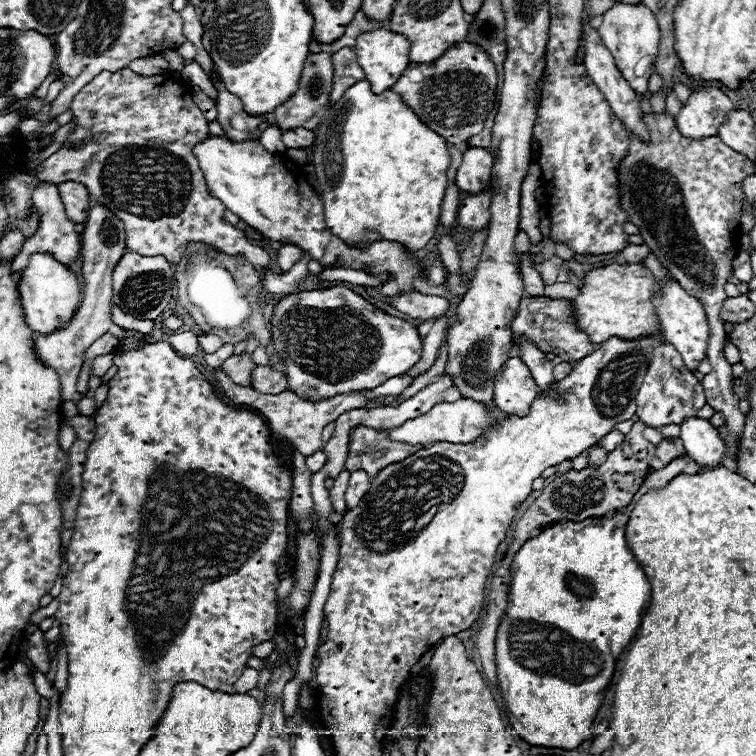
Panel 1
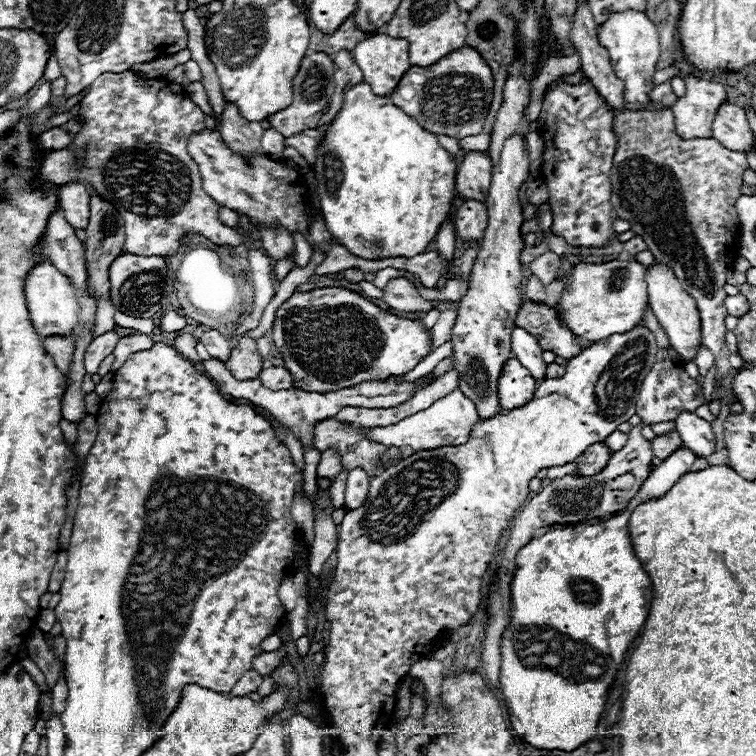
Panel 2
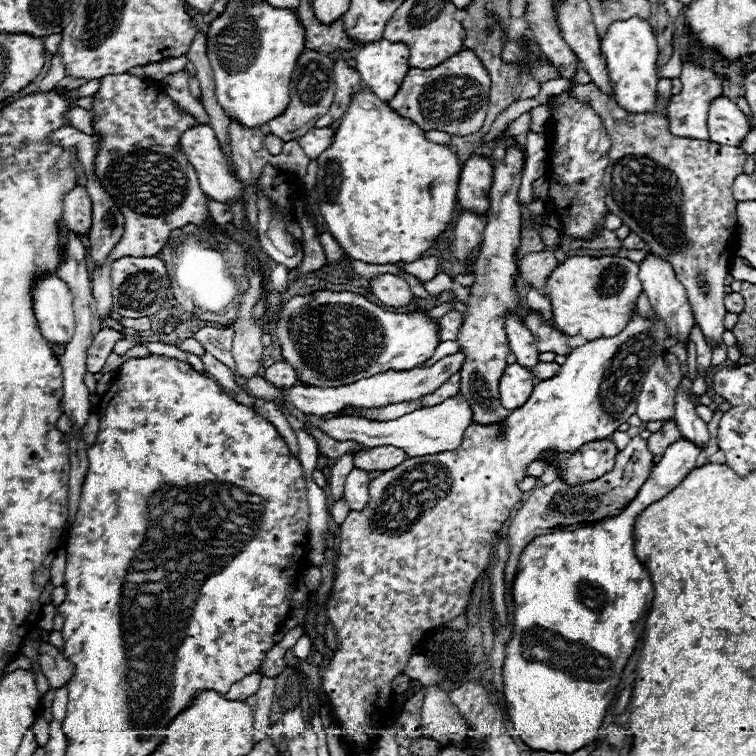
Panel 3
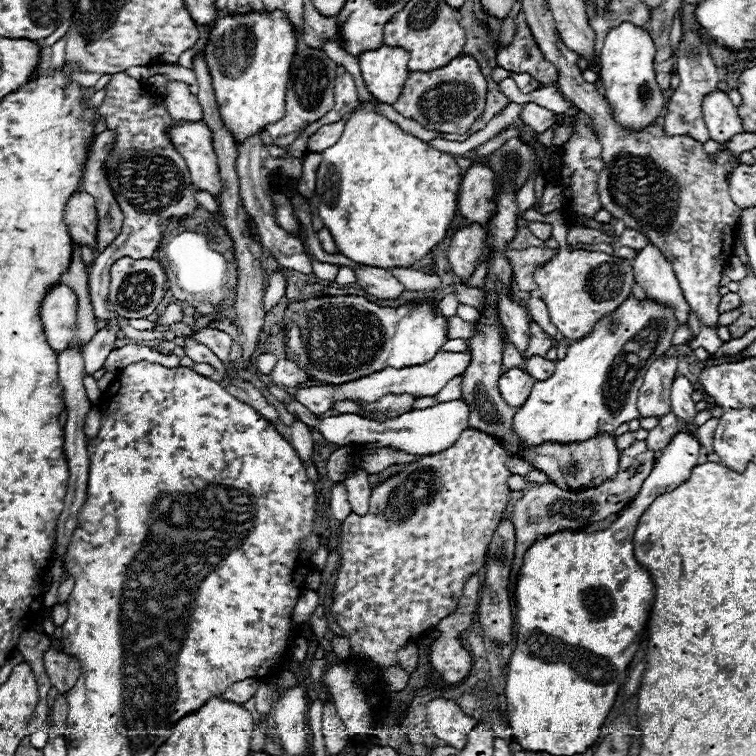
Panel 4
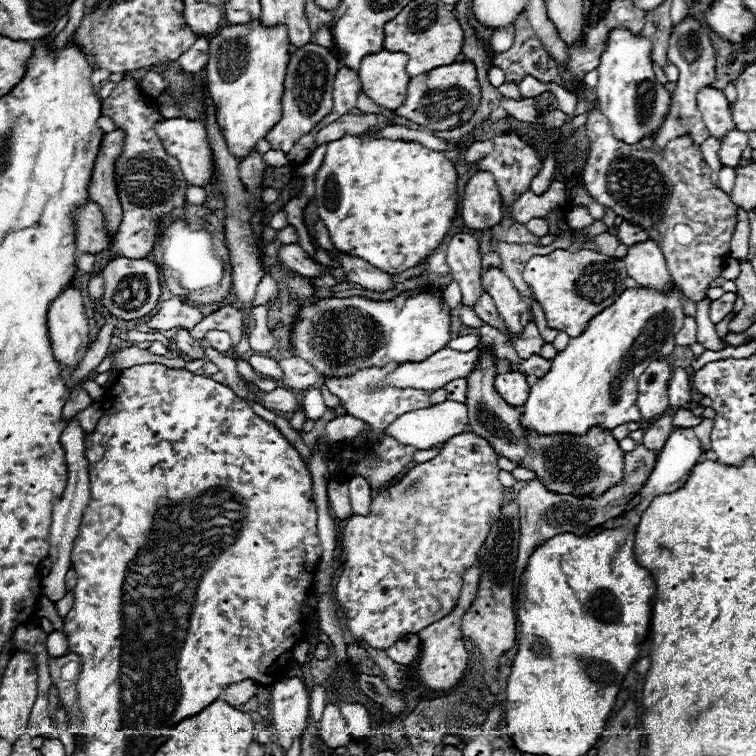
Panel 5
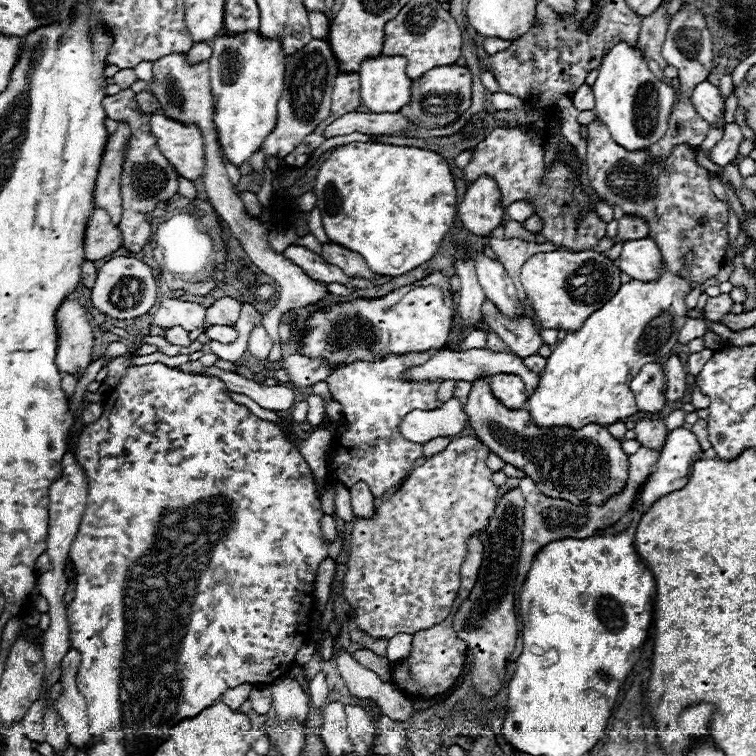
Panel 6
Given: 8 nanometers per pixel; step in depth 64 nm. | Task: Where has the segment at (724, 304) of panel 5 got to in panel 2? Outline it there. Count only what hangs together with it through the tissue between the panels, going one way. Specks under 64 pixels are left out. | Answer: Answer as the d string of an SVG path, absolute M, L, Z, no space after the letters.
M742 294L726 296L726 310L728 310L730 316L740 318L740 316L744 316L750 310L750 304L748 304L748 300Z

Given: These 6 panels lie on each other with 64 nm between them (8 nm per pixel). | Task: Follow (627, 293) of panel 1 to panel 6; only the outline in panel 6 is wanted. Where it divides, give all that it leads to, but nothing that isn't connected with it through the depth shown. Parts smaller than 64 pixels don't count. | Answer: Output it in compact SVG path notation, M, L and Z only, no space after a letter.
M554 250L544 254L534 254L522 266L522 286L532 302L534 316L538 318L542 328L576 332L582 328L586 318L602 308L622 286L620 282L620 266L616 260L606 258L594 250L570 252L570 250Z

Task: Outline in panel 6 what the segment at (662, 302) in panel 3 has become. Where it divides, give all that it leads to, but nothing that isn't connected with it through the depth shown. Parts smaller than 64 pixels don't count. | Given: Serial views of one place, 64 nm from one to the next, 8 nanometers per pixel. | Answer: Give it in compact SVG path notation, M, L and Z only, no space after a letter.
M652 238L628 240L624 242L624 250L622 256L618 258L618 264L622 272L628 274L630 278L650 282L660 276L662 254Z

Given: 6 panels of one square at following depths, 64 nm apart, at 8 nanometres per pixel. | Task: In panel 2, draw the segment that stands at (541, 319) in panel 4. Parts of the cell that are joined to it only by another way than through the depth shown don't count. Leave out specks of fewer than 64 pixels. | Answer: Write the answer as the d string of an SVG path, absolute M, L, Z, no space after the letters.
M530 274L526 278L526 298L528 300L534 300L534 302L546 302L544 286L542 286L542 282L534 274Z

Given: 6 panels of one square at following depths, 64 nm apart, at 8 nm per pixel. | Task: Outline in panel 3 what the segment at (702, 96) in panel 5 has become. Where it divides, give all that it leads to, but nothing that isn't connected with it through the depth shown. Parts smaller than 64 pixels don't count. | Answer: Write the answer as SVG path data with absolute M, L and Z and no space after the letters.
M720 96L710 104L708 130L712 142L724 146L740 146L750 132L750 126L736 102L726 96Z

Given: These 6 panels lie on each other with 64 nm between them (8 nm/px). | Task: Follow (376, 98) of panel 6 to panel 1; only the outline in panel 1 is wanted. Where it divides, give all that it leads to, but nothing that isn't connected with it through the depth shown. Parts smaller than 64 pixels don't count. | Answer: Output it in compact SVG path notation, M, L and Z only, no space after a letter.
M374 28L358 36L354 52L366 80L372 84L374 94L382 94L392 88L398 76L402 76L402 72L408 68L408 48L410 42L406 36L386 28Z

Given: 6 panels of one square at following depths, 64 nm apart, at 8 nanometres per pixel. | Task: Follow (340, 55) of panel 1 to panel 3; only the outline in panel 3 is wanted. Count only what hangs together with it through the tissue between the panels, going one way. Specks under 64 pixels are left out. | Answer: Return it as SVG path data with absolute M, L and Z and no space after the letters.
M342 58L334 62L334 82L336 82L336 94L334 94L334 104L330 106L330 110L326 112L326 116L322 116L316 126L324 128L334 124L348 108L350 104L350 94L356 92L360 88L360 72L356 68L350 68Z

